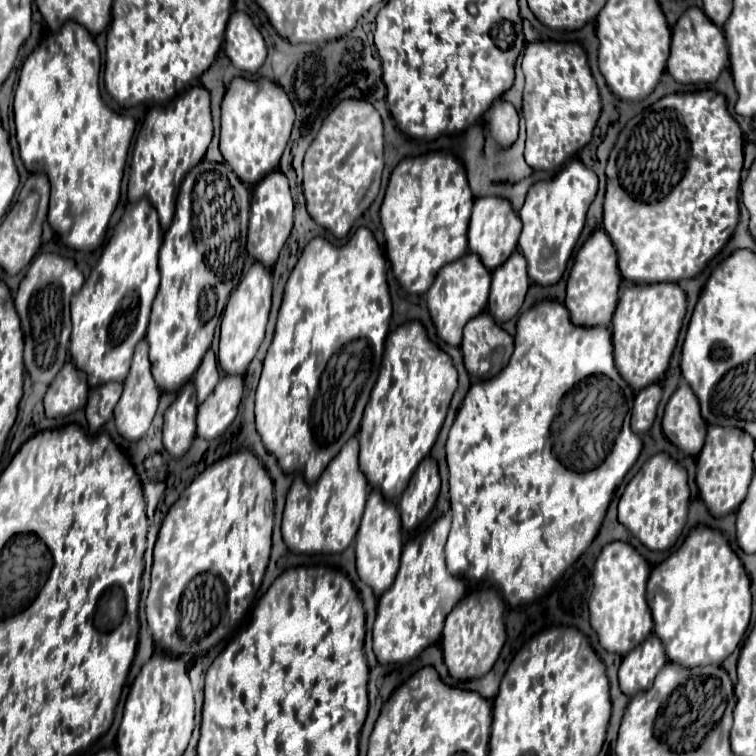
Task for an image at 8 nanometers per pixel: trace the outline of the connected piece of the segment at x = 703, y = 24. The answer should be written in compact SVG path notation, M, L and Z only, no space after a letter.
M697 6L683 12L677 24L673 26L673 42L667 60L667 72L681 84L697 84L697 82L711 84L717 80L717 76L727 64L729 64L729 52L723 30L715 26Z

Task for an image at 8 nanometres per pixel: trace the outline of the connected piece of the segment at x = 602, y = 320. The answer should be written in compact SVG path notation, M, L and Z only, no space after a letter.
M595 230L579 248L567 278L565 306L577 326L609 326L619 298L621 274L617 268L617 252L603 230Z

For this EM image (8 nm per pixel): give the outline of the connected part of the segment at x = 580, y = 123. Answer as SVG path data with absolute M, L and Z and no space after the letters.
M531 42L525 46L521 70L525 74L525 162L533 170L557 172L567 158L573 158L591 140L593 128L601 114L601 98L587 64L587 52L579 42Z

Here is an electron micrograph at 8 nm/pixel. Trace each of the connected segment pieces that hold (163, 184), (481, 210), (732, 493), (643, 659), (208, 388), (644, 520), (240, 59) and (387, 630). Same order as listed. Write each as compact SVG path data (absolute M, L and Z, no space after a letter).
M193 86L173 102L173 112L164 112L162 107L151 108L143 122L135 142L131 158L131 172L127 188L128 202L137 204L146 197L157 208L163 230L171 226L175 212L177 188L185 174L205 157L213 138L210 94L203 86Z
M495 196L475 200L471 222L469 222L469 250L481 256L485 268L495 270L497 266L501 266L517 248L519 234L521 234L521 220L513 212L509 200L495 198Z
M709 426L703 450L697 456L697 486L709 512L719 518L735 512L747 494L747 486L755 474L753 468L753 448L755 440L741 432L741 428L721 428Z
M649 634L637 648L633 648L621 662L619 686L621 692L633 696L641 690L649 690L657 672L667 662L665 648L655 634Z
M207 350L201 366L197 368L197 372L193 376L193 382L195 382L195 388L197 388L197 400L199 402L203 402L213 392L217 380L219 380L217 358L215 358L213 350Z
M657 452L641 466L641 470L625 486L625 492L619 500L619 522L649 550L669 550L677 542L685 526L687 504L687 470L667 452Z
M233 12L225 30L225 54L235 68L243 72L257 72L265 62L267 48L261 32L245 12Z
M443 514L429 530L425 530L419 546L415 546L415 540L405 544L397 578L393 586L379 598L377 606L377 620L373 626L373 652L381 664L409 662L423 648L435 644L441 638L445 616L465 594L465 582L445 568L443 546L449 534L449 526L451 516Z

